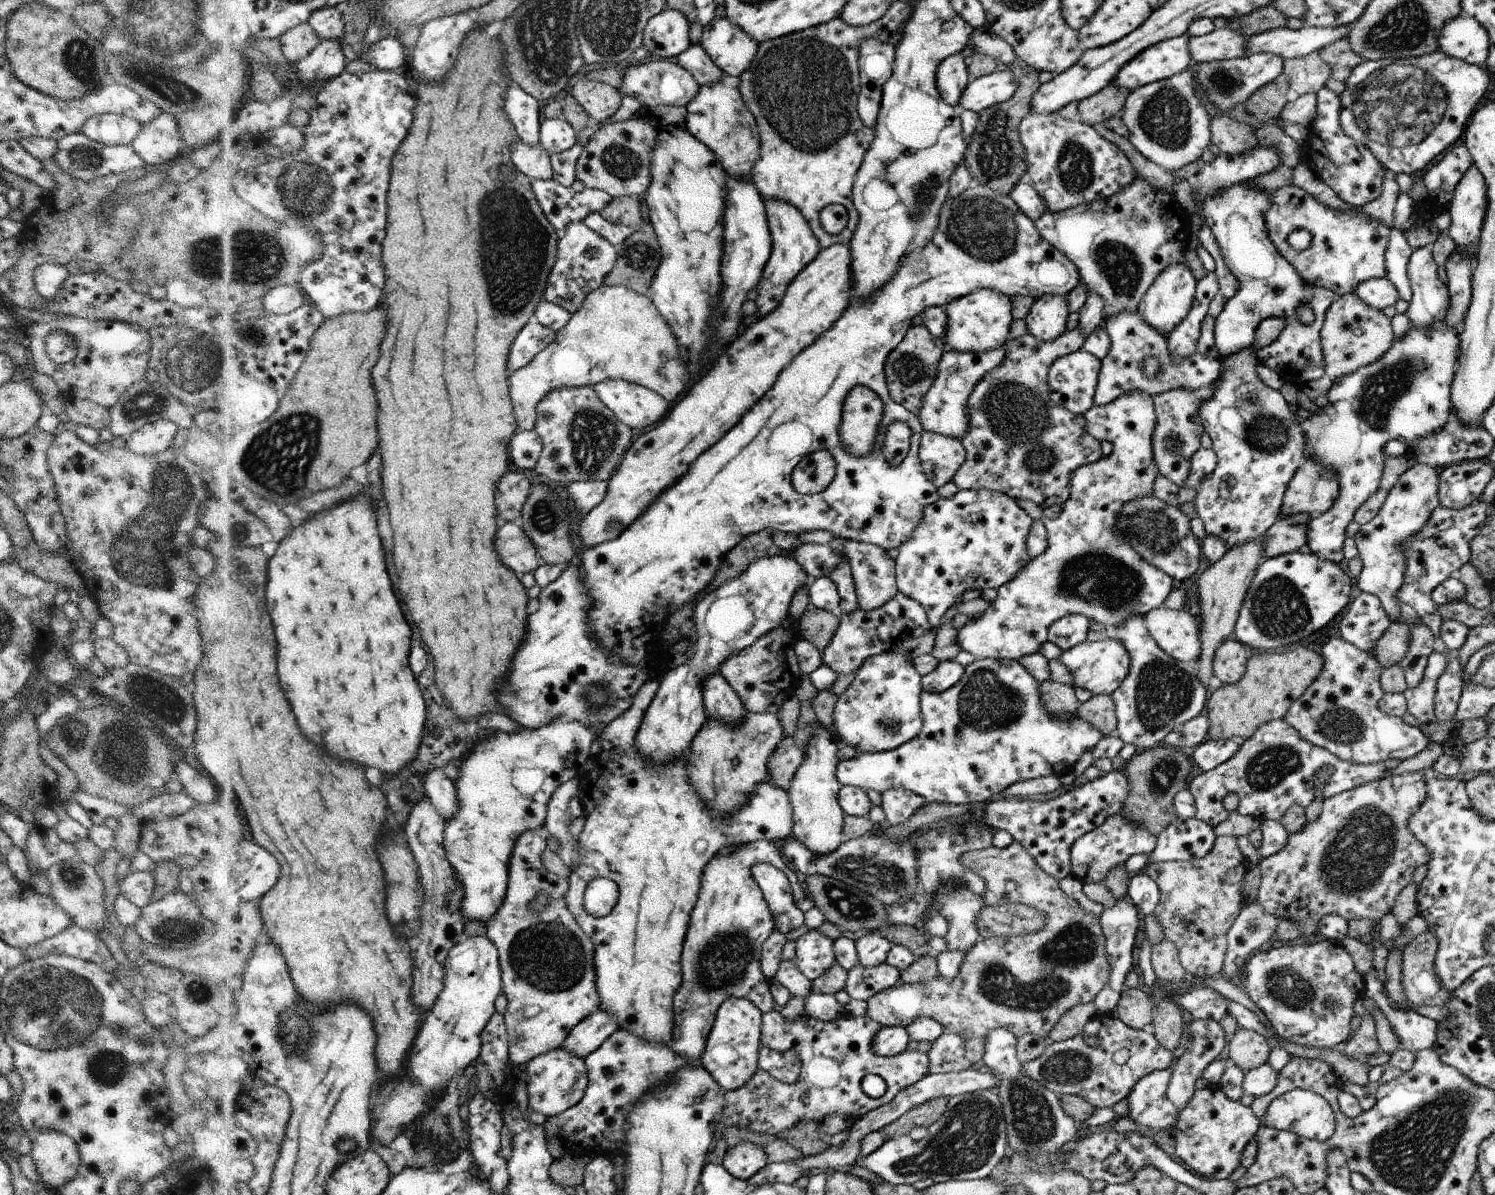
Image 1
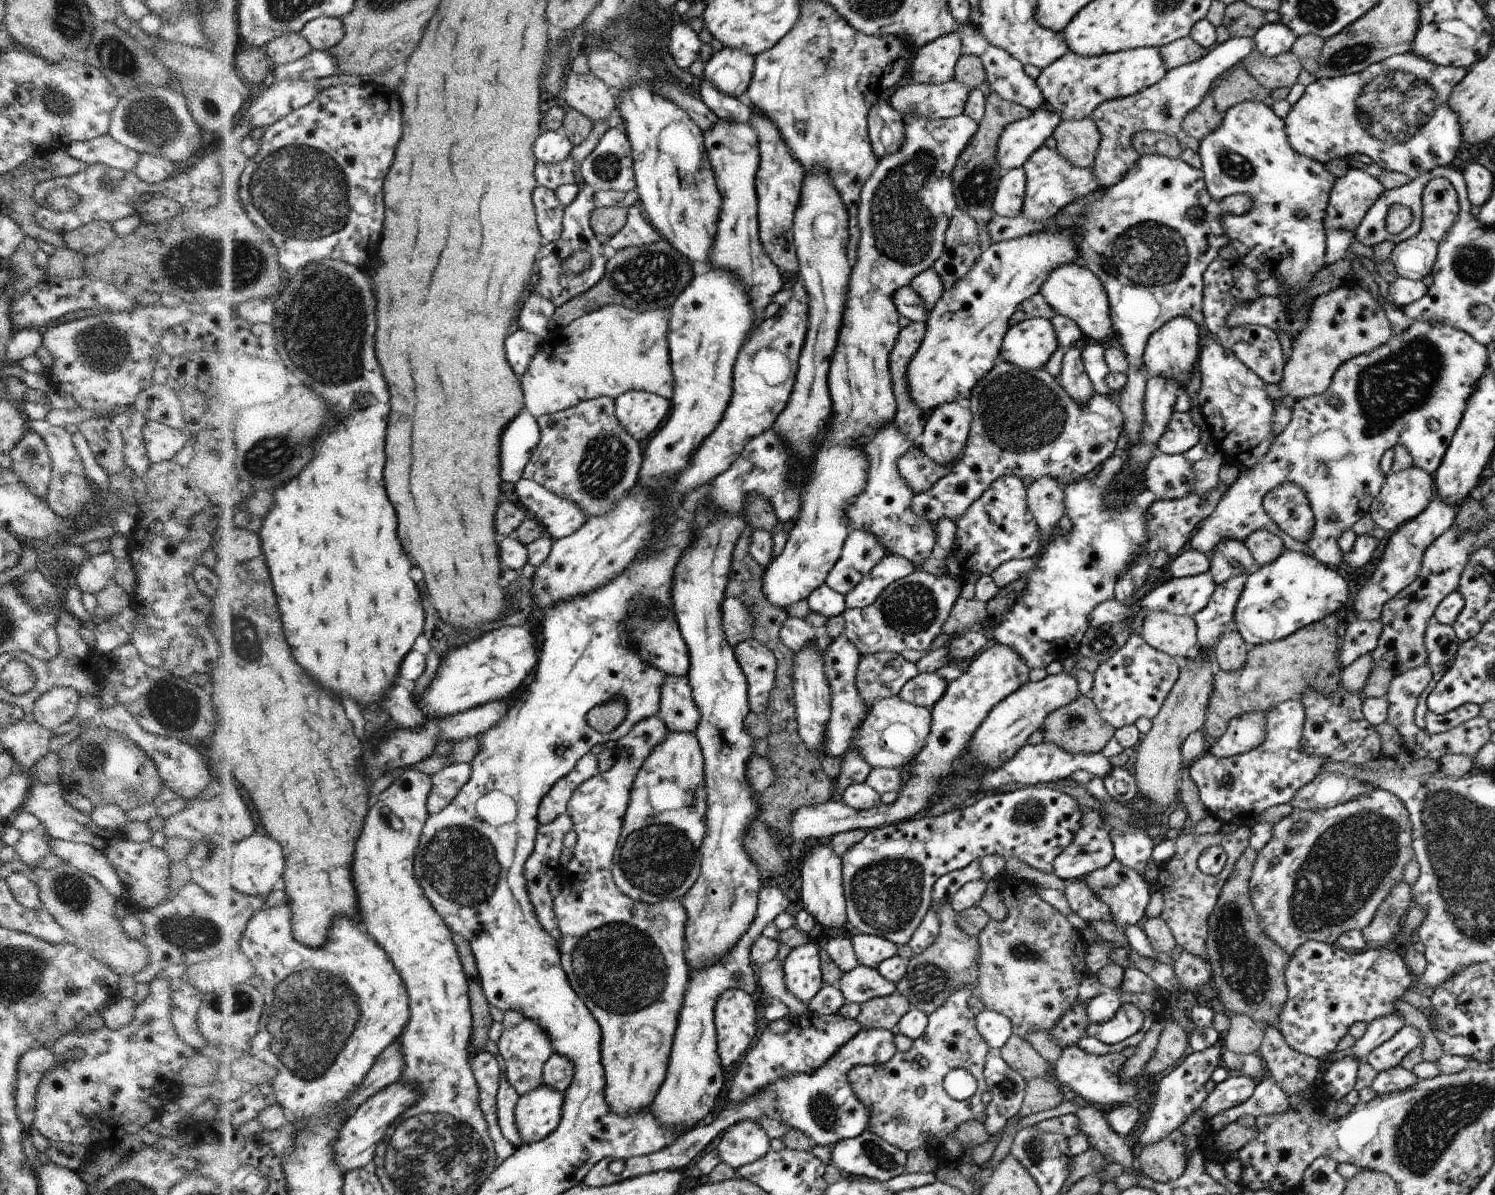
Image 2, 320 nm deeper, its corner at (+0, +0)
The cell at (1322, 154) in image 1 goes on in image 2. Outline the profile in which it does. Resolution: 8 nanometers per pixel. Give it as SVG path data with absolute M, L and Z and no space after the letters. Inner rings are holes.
M1349 168L1345 176L1335 180L1329 206L1325 210L1325 230L1353 230L1356 234L1361 222L1384 192L1384 186L1376 177Z

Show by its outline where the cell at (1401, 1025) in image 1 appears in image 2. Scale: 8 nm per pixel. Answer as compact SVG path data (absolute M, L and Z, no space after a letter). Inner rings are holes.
M1404 1026L1380 1046L1377 1046L1372 1053L1366 1057L1366 1062L1377 1070L1384 1073L1402 1062L1402 1058L1415 1049L1423 1041L1421 1032L1414 1026Z

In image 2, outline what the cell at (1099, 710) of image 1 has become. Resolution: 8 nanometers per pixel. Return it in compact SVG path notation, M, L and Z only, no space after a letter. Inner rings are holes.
M1079 695L1066 706L1061 706L1046 717L1041 725L1043 741L1054 743L1071 755L1096 754L1102 752L1109 740L1115 736L1115 728L1101 717L1096 703L1088 695Z

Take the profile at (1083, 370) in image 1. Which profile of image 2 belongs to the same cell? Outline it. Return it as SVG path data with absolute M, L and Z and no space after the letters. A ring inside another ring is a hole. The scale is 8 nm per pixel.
M1086 341L1081 350L1081 357L1093 384L1093 389L1101 395L1110 393L1106 384L1106 377L1109 374L1109 365L1105 361L1105 345L1094 341Z

